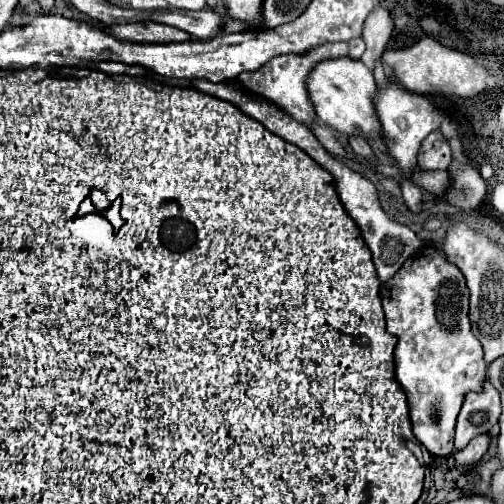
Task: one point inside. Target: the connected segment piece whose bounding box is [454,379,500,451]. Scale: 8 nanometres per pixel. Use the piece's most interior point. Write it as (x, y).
(481, 410)

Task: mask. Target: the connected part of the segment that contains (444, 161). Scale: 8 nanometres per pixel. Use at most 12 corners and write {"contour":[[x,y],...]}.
{"contour":[[430,133],[418,151],[422,171],[448,171],[452,149],[440,133]]}

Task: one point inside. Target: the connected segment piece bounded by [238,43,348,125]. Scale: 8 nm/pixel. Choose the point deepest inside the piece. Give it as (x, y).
(282, 80)

